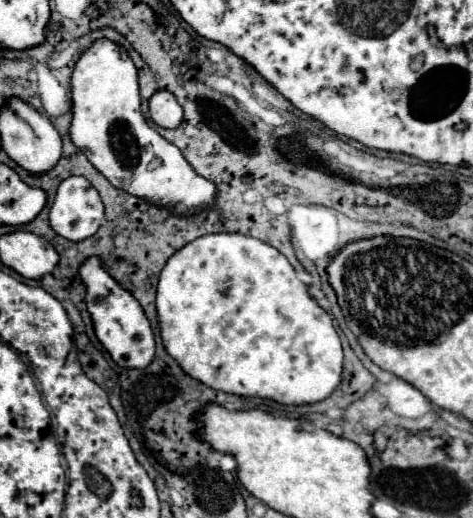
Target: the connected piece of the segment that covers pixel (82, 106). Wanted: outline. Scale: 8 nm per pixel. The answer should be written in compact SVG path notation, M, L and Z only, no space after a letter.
M101 39L81 55L71 75L71 101L71 141L111 185L173 215L193 217L217 207L215 181L201 177L173 143L147 125L141 113L137 67L119 45Z

